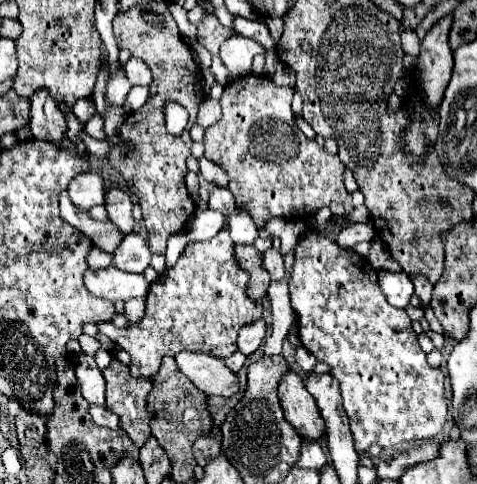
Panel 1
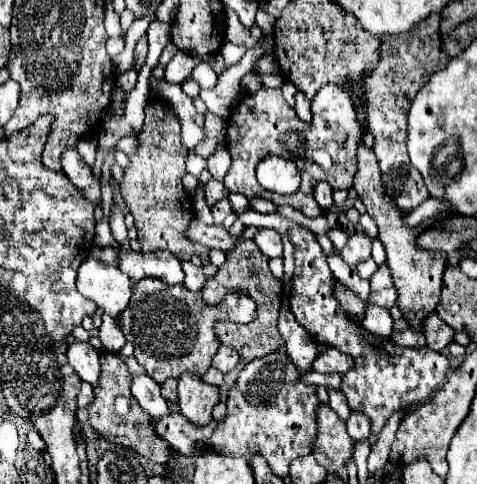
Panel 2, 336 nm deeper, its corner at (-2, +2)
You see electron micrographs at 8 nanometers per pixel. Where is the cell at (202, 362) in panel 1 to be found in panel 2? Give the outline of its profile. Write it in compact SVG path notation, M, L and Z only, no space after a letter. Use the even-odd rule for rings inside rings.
M183 374L179 378L179 410L195 426L207 426L213 406L219 402L219 388L205 384L201 378Z

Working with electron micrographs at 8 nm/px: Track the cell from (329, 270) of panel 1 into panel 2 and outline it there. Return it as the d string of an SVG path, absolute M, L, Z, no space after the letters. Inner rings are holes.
M245 210L237 214L237 218L243 224L253 226L265 226L281 232L283 236L289 234L293 246L295 246L295 274L291 282L291 296L289 296L289 308L295 314L297 322L315 338L315 342L333 346L345 354L351 354L355 358L355 368L343 374L341 392L349 400L351 410L361 410L371 418L371 432L379 434L389 416L395 410L411 408L417 404L423 404L431 398L433 390L439 388L449 370L447 356L441 352L433 352L429 348L401 348L393 344L391 338L379 338L369 334L361 324L347 318L335 296L331 294L333 274L329 270L327 258L323 254L323 248L319 246L313 232L307 228L301 228L293 224L287 218L281 218L279 214L259 214L255 210Z

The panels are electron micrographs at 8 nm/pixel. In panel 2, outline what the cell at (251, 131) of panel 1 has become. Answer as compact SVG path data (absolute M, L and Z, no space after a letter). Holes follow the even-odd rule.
M337 84L323 86L311 102L313 120L311 124L305 124L285 102L279 88L263 86L255 94L245 94L241 104L233 110L227 126L227 144L233 164L227 176L223 178L223 184L229 188L229 192L241 192L247 198L261 196L277 206L289 204L309 218L323 216L321 208L315 204L313 198L313 184L325 180L331 184L331 188L351 188L353 178L357 174L357 148L361 144L361 124L357 120L351 98L347 96L349 94L343 92L343 88L339 88ZM267 154L277 154L297 164L301 174L301 186L297 188L297 192L281 196L265 190L261 184L255 182L255 166Z

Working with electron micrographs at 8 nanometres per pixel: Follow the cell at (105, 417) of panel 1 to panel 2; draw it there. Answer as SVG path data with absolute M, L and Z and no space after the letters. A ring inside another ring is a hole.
M83 382L81 392L79 392L79 396L77 396L77 406L79 406L79 408L87 408L89 402L93 402L93 388L91 388L91 384Z

